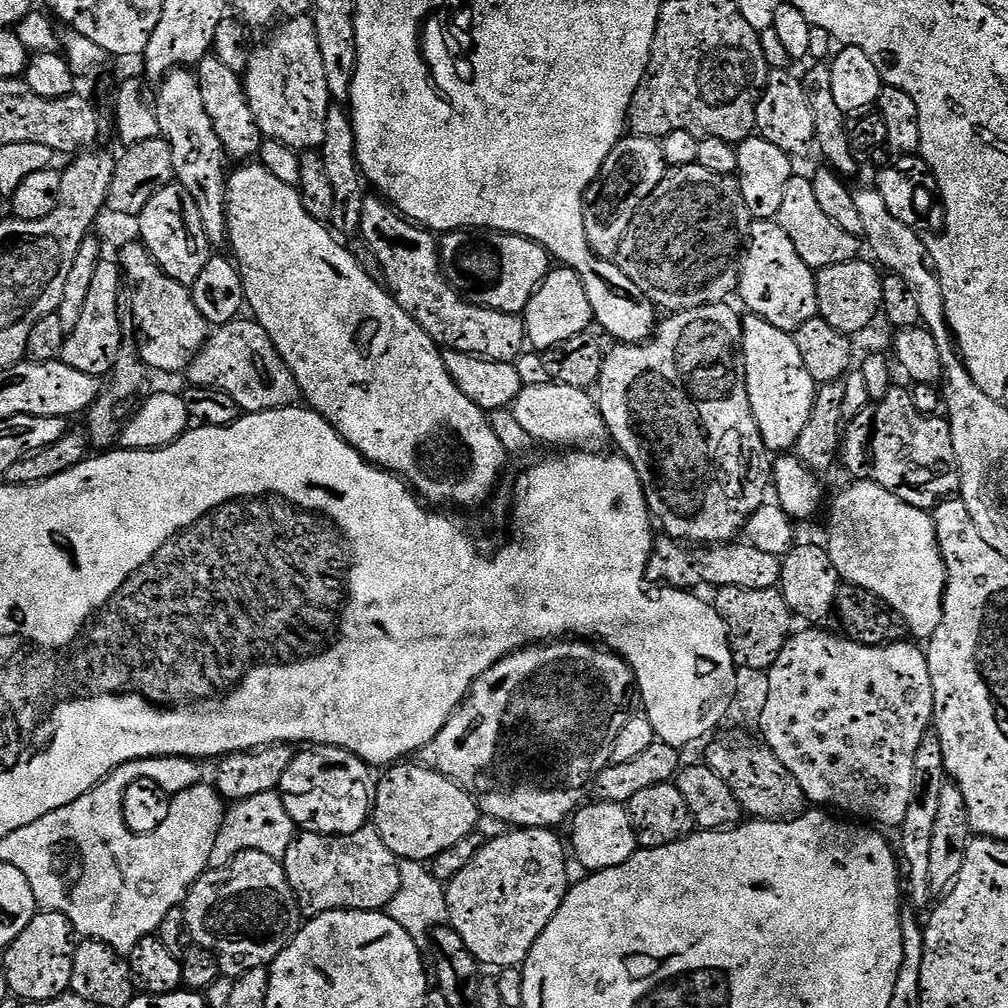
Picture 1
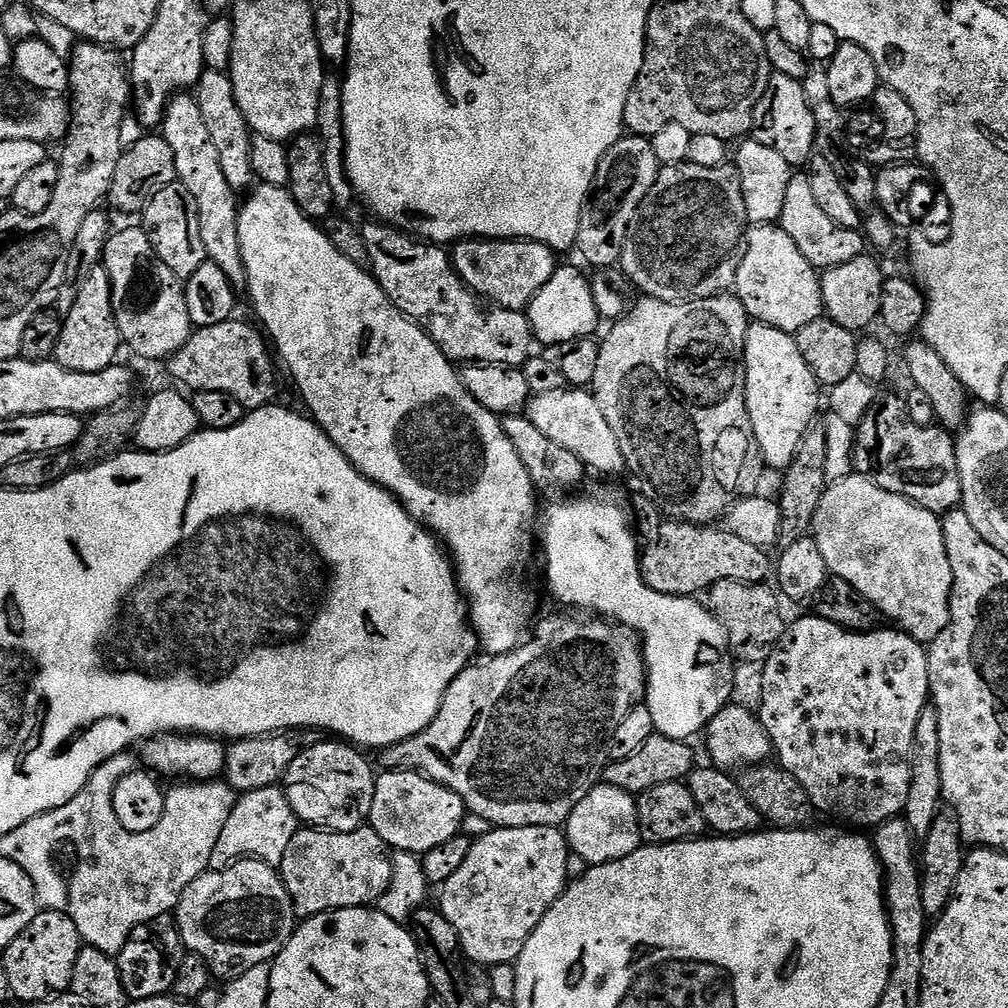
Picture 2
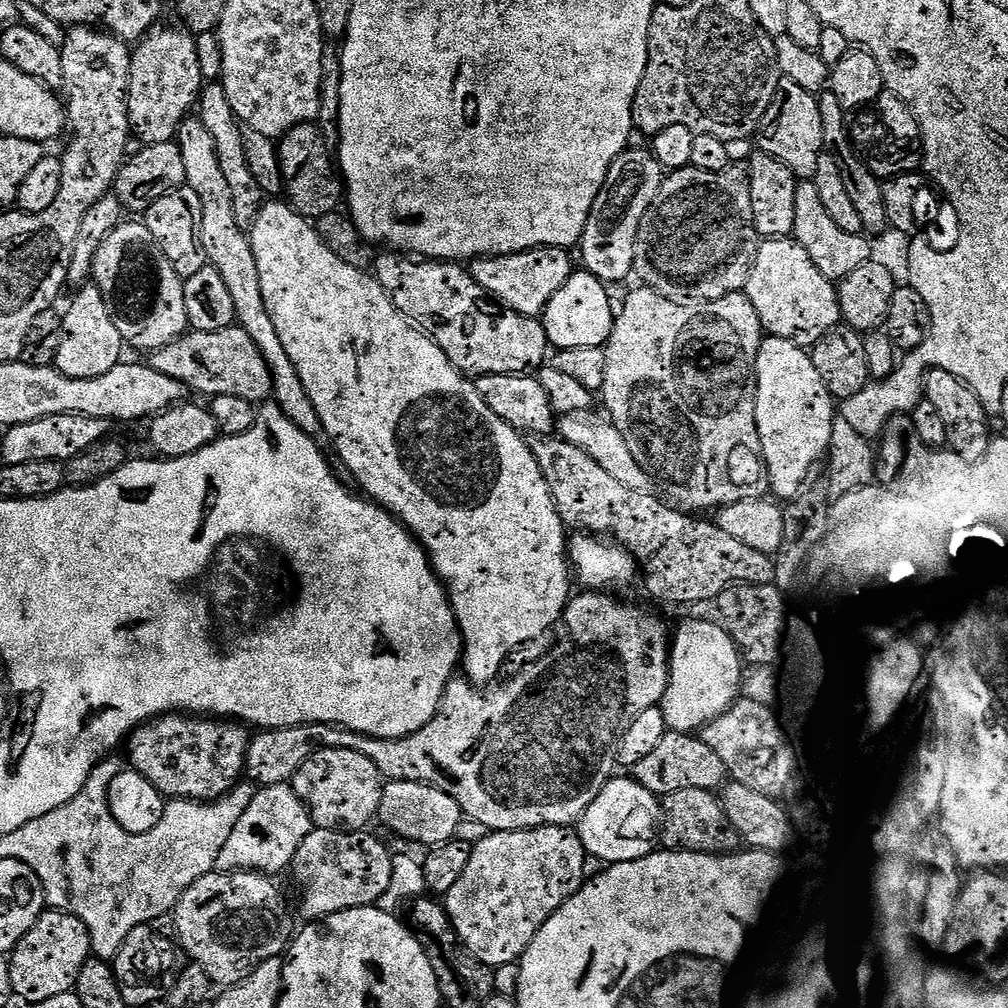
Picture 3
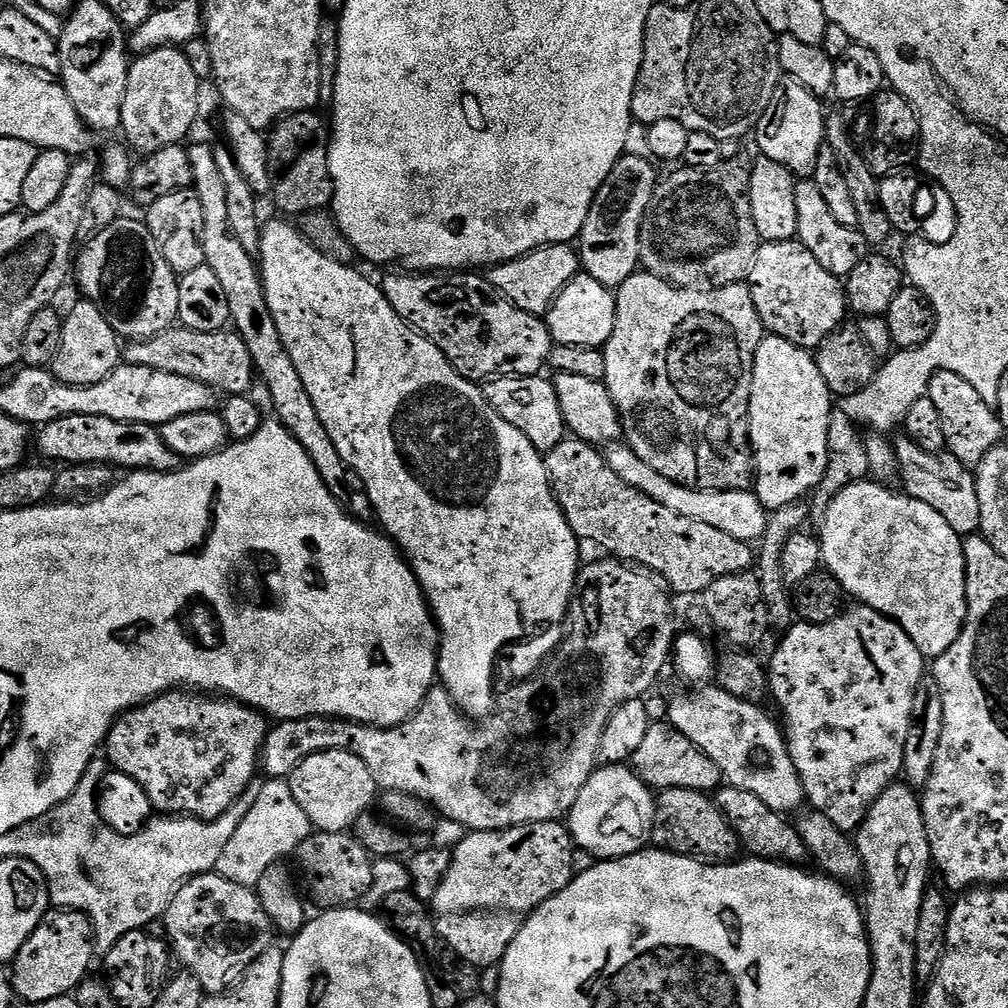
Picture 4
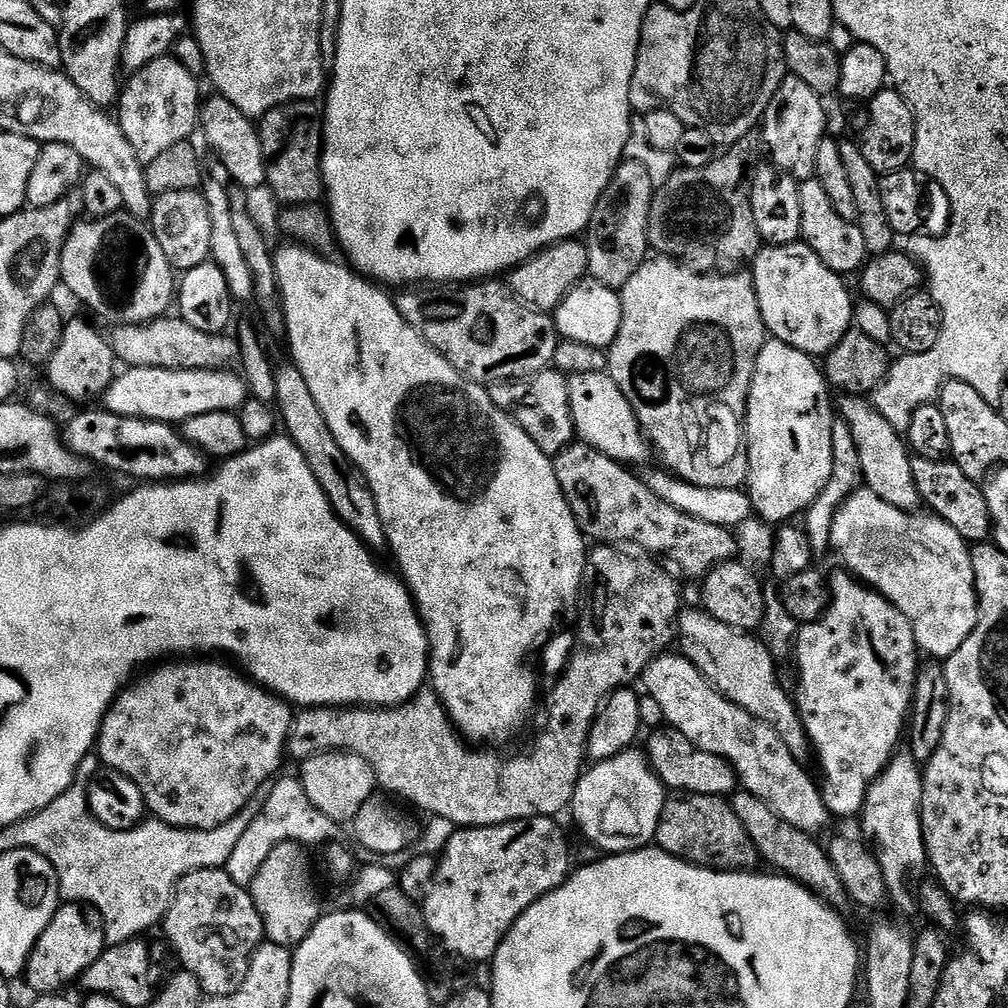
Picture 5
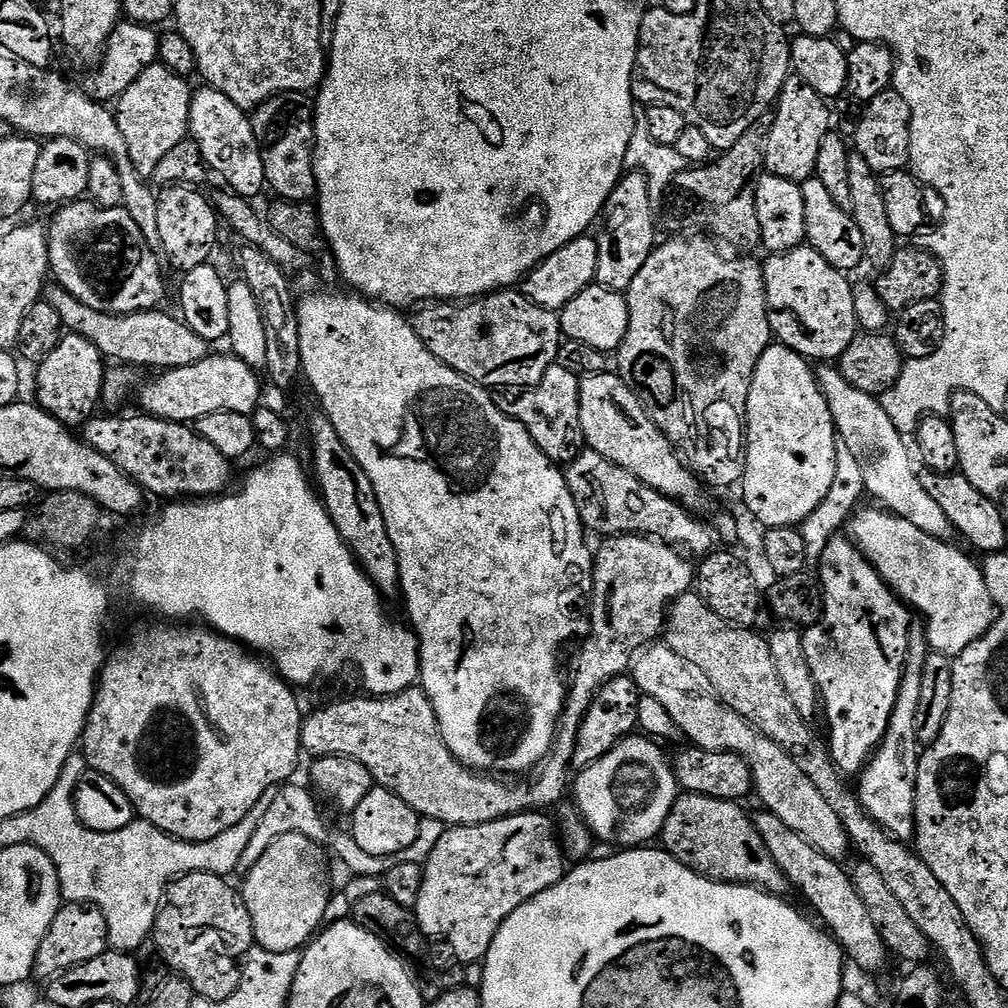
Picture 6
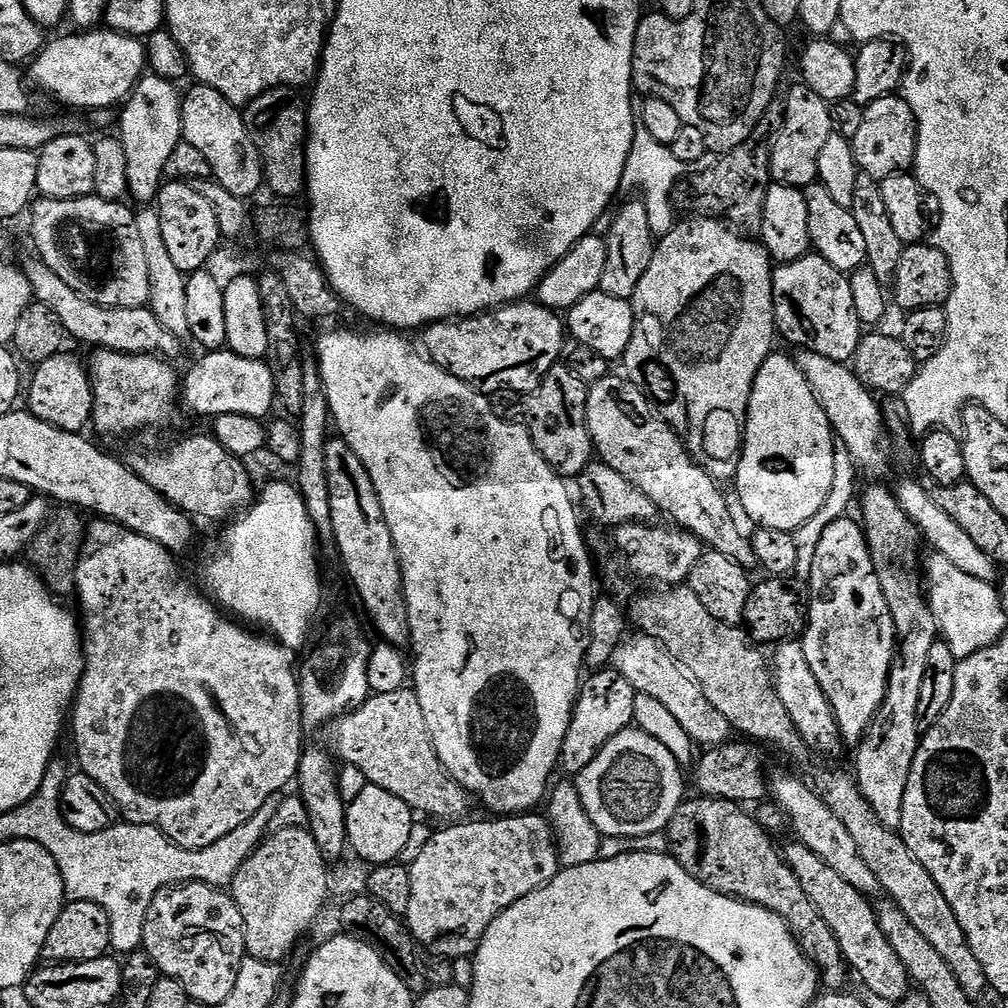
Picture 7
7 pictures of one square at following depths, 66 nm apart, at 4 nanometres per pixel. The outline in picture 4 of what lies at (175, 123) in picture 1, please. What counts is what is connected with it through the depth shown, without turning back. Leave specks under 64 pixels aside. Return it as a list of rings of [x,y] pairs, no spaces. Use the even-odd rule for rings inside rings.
[[[187,145],[192,171],[192,188],[198,202],[202,202],[202,250],[207,268],[218,274],[222,290],[226,293],[226,303],[230,306],[230,324],[246,342],[246,350],[250,350],[250,358],[256,366],[259,379],[270,390],[270,398],[274,398],[274,416],[290,434],[310,454],[310,462],[318,470],[322,482],[330,490],[330,494],[351,516],[357,520],[367,521],[373,515],[372,503],[364,493],[362,478],[338,454],[338,446],[330,434],[326,434],[326,426],[322,426],[322,418],[318,418],[318,410],[314,410],[314,402],[310,402],[310,394],[306,394],[306,386],[302,386],[302,378],[294,366],[294,358],[286,350],[282,338],[278,334],[278,326],[274,322],[274,314],[270,314],[270,306],[266,306],[264,282],[260,279],[257,261],[231,232],[229,209],[226,202],[226,187],[222,182],[221,171],[214,160],[213,145]]]

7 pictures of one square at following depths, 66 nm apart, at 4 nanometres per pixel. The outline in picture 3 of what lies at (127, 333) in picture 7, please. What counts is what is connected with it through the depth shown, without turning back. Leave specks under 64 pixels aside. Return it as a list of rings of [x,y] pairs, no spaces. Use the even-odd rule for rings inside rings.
[[[239,326],[221,332],[189,331],[174,342],[162,346],[151,353],[150,367],[166,378],[182,382],[185,389],[201,392],[205,398],[231,394],[234,398],[246,398],[250,403],[259,405],[260,400],[268,400],[272,394],[272,379],[254,338]]]

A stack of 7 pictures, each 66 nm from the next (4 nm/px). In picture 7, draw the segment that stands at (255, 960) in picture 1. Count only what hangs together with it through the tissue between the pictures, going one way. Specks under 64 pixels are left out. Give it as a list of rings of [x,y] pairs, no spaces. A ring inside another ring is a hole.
[[[174,884],[163,888],[154,898],[144,923],[143,951],[148,952],[160,974],[174,978],[186,986],[189,997],[200,1004],[214,1006],[230,998],[238,982],[238,970],[244,960],[244,919],[236,901],[225,889],[212,888],[208,884]]]

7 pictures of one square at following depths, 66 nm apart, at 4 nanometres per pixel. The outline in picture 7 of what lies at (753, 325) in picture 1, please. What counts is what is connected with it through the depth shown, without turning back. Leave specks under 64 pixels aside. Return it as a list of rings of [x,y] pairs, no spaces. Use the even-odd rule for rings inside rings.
[[[771,354],[754,378],[734,491],[757,526],[794,533],[821,510],[834,483],[838,441],[799,363]]]

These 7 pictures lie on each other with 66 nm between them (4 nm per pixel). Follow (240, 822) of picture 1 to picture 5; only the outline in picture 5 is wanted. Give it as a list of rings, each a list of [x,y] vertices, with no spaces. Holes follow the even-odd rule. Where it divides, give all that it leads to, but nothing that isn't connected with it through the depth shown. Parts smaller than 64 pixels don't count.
[[[279,777],[270,787],[266,802],[260,808],[238,845],[234,848],[224,867],[224,871],[236,885],[251,887],[263,862],[279,844],[297,843],[307,847],[324,846],[343,839],[343,828],[337,821],[323,814],[306,796],[305,788],[297,777]]]

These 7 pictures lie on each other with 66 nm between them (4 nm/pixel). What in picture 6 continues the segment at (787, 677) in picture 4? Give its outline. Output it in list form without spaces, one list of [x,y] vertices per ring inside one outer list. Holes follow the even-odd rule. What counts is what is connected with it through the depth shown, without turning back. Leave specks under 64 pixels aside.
[[[837,534],[833,537],[819,558],[818,568],[824,612],[820,616],[820,623],[812,625],[803,633],[804,653],[810,674],[814,674],[816,691],[820,693],[822,716],[824,712],[824,720],[828,723],[828,751],[837,768],[845,777],[852,778],[863,772],[888,729],[890,714],[894,710],[894,702],[904,677],[904,666],[908,663],[910,612],[847,535]]]

